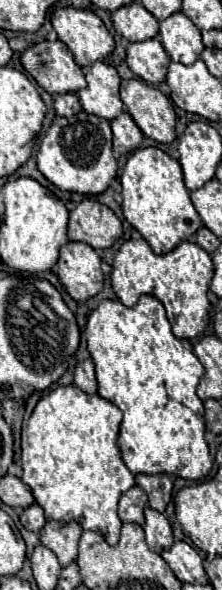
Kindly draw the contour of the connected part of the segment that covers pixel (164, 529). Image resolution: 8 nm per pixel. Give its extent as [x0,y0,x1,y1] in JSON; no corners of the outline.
[144,508,174,554]

